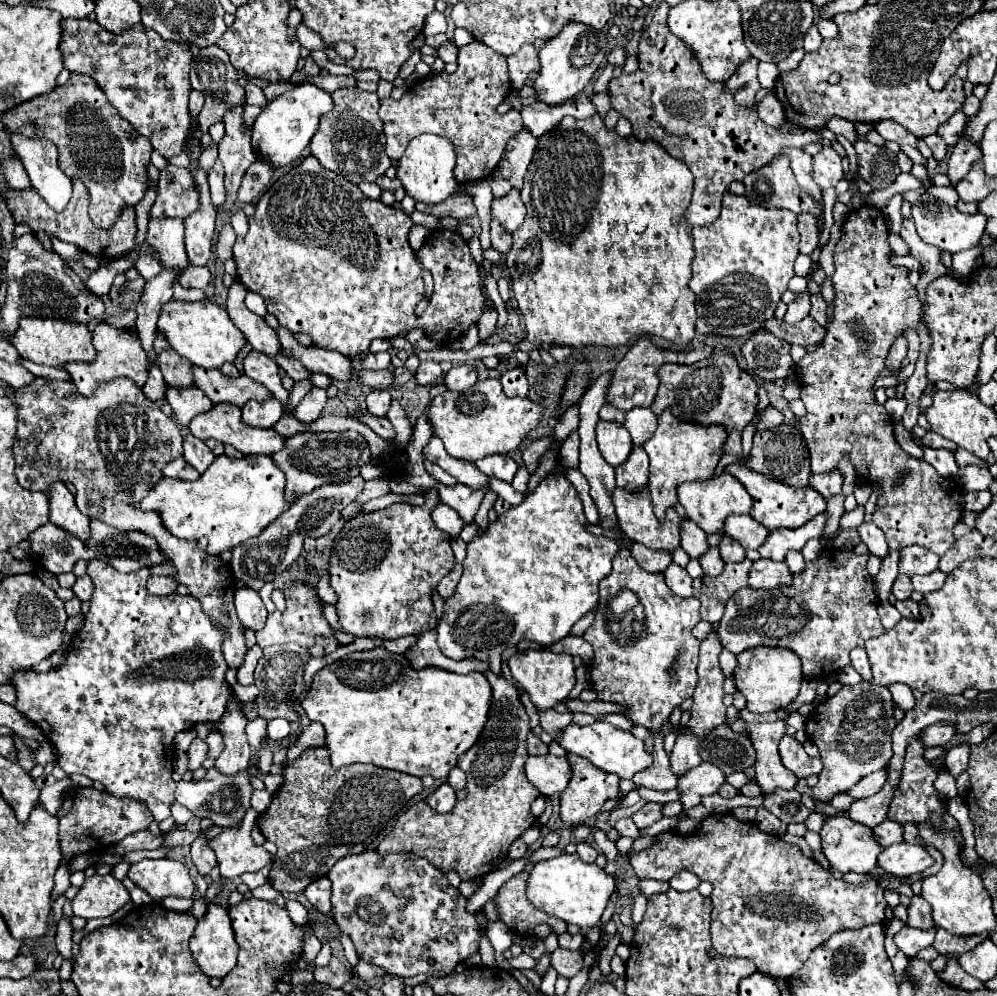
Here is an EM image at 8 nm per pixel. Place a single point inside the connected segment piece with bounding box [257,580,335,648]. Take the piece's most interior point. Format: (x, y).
(302, 621)

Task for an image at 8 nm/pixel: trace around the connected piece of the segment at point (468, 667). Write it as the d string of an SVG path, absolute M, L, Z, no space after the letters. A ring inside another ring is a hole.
M435 629L417 634L417 642L413 646L409 646L409 650L405 652L409 666L413 666L415 670L435 666L435 668L455 672L455 674L469 674L469 672L485 672L487 670L487 662L479 662L479 660L471 660L471 658L459 662L459 660L451 660L451 658L443 656L436 640Z

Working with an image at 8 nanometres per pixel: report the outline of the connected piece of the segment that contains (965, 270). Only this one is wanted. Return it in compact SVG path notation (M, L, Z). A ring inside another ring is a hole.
M971 248L952 256L952 268L954 271L964 275L969 276L972 271L972 267L975 260L980 255L980 250L978 248Z

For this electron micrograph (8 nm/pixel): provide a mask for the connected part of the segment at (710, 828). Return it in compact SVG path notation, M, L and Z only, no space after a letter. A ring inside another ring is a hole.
M715 814L701 822L701 828L693 836L681 836L675 832L659 834L657 844L637 852L629 858L635 874L645 880L671 880L677 872L689 870L701 880L713 884L713 912L711 912L711 956L741 956L751 958L757 970L775 978L787 980L805 964L809 954L823 944L831 934L843 928L863 928L867 924L879 924L885 920L885 898L879 880L871 878L859 884L849 884L843 878L833 878L817 862L807 858L799 846L787 844L773 834L761 832L753 822L741 822L731 814Z

